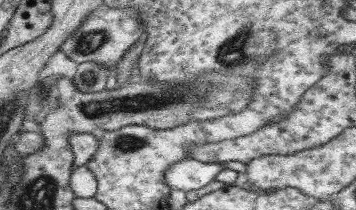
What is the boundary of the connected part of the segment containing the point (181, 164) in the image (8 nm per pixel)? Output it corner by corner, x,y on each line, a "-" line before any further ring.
184,158
173,163
164,174
165,182
171,189
196,191
206,187
224,169
223,163
208,163
194,158

